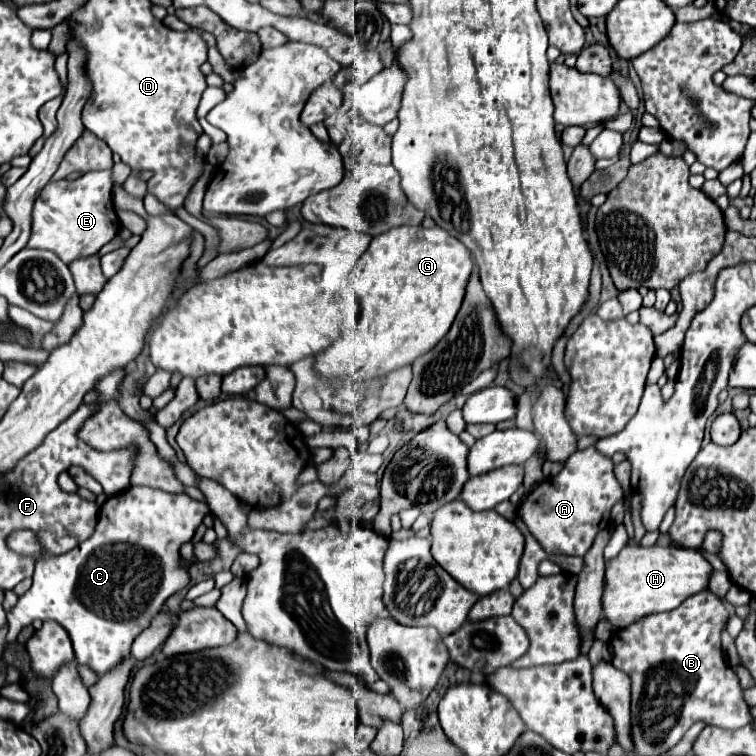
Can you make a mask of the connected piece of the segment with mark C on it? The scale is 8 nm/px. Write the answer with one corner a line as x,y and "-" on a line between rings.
136,485
114,497
108,497
100,507
98,525
92,537
60,557
44,553
38,539
32,537
30,531
12,533
8,537
8,545
16,553
38,557
38,563
34,569
32,587
22,597
18,597
14,609
6,611
10,625
6,643
14,641
20,629
30,625
34,619
54,619
56,623
62,623
62,627
68,631
74,645
76,661
92,667
98,675
104,675
108,669
116,667
116,663
124,661
130,655
132,641
150,625
152,617
162,609
164,601
190,583
190,573
186,567
182,567
180,547
192,541
192,535
206,513
206,503
194,501
188,495

